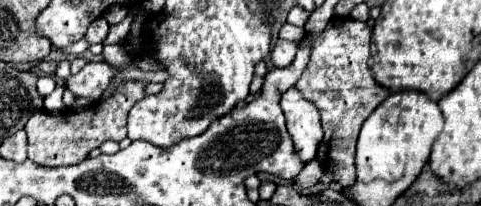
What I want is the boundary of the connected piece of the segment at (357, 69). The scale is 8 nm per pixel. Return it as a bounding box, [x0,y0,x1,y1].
[297,17,391,187]

